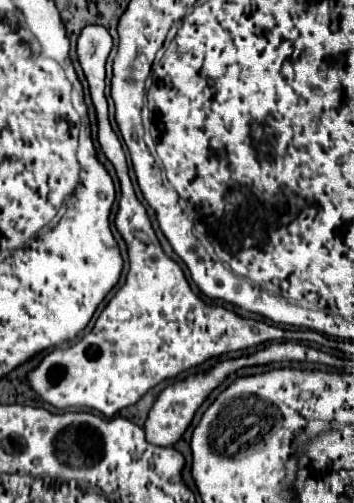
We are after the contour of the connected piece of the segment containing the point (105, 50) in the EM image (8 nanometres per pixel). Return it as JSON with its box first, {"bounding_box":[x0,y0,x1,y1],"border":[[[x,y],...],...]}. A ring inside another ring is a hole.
{"bounding_box":[27,26,337,418],"border":[[[85,26],[77,38],[77,58],[89,82],[91,100],[97,116],[97,140],[103,156],[113,164],[121,184],[121,200],[115,216],[115,226],[121,232],[127,254],[129,272],[125,284],[101,310],[89,334],[79,338],[69,348],[55,348],[37,368],[27,374],[29,386],[51,406],[91,408],[111,418],[119,410],[137,404],[153,386],[167,378],[175,378],[185,370],[203,362],[277,340],[315,342],[327,348],[337,348],[337,340],[313,330],[283,330],[259,320],[245,320],[221,306],[209,306],[193,294],[183,270],[161,248],[145,206],[137,200],[127,174],[127,160],[119,138],[107,118],[105,100],[105,62],[113,48],[111,34],[103,26]]]}

